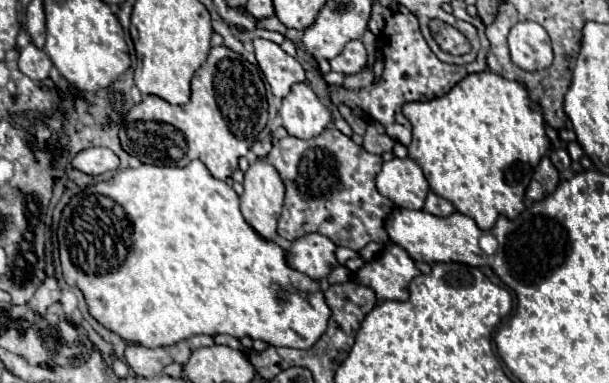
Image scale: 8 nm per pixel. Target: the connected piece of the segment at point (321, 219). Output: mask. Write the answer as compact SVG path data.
M330 125L308 141L290 135L276 141L268 153L268 161L278 169L286 185L284 209L278 219L280 237L296 241L306 233L320 233L338 247L356 251L364 249L370 241L380 245L390 241L384 221L392 211L392 201L376 189L376 175L384 163L380 155L366 153L366 149Z

